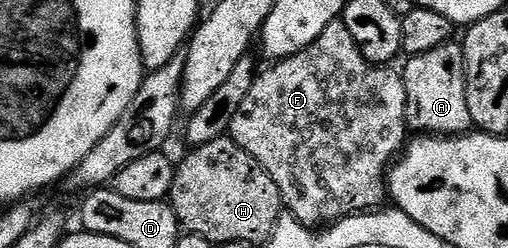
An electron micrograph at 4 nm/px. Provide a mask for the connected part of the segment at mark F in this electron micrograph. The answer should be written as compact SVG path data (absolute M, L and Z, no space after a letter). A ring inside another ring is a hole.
M339 19L330 22L330 26L326 26L326 30L322 30L322 34L318 34L318 38L313 44L306 46L306 50L285 60L275 61L265 72L263 69L257 75L254 86L250 86L250 94L246 94L242 106L238 106L238 114L234 114L230 139L238 146L242 146L242 150L246 150L246 154L250 154L250 158L254 158L254 162L258 162L258 166L262 166L262 170L266 170L266 174L274 178L274 186L278 186L283 207L301 224L316 226L319 220L335 222L341 220L343 216L359 216L361 212L371 212L385 207L389 199L388 173L397 157L405 151L406 141L410 136L406 118L404 77L394 69L392 66L368 63L366 57L358 50L354 38L350 38L350 30L346 30L343 19Z

